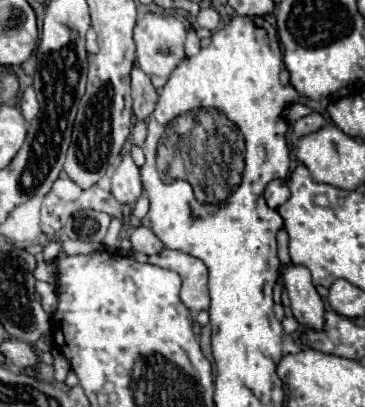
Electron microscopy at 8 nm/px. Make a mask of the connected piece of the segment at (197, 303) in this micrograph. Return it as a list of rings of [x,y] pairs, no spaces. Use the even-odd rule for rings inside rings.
[[[162,250],[160,254],[150,256],[148,262],[180,274],[180,278],[182,278],[180,298],[192,314],[196,314],[200,310],[208,310],[208,306],[210,306],[208,284],[206,284],[208,268],[200,258],[194,258],[194,256],[190,256],[186,252],[178,252],[178,250]]]

